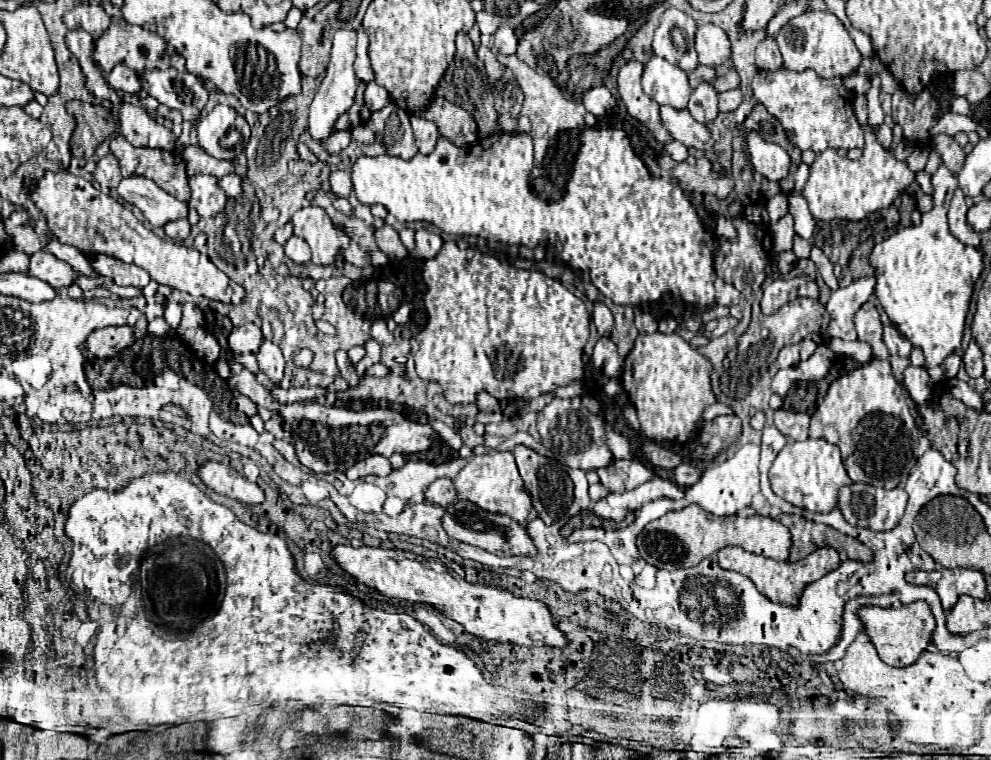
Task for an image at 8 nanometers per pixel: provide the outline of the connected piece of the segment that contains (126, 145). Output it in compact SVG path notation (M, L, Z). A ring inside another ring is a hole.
M123 135L111 141L111 153L117 157L121 175L143 175L153 179L161 189L165 189L175 199L189 199L189 185L183 159L165 149L137 149Z

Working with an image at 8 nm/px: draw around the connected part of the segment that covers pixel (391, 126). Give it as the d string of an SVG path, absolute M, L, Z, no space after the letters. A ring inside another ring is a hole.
M391 103L379 111L373 111L369 121L377 141L387 149L389 155L411 159L417 153L415 135L413 135L407 111Z

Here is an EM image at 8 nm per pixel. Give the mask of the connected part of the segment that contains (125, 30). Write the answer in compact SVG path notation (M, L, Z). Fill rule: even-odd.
M113 19L113 23L109 25L107 31L103 31L103 35L99 39L95 39L95 49L93 49L93 61L101 67L101 71L107 75L115 63L119 61L125 61L127 67L131 67L133 71L137 71L139 75L149 69L149 67L159 67L159 69L165 69L165 67L175 67L179 71L185 71L185 61L181 55L173 53L165 59L161 59L159 55L167 49L169 45L153 31L149 29L143 29L143 27L135 27L135 25L129 25L125 23L123 19Z

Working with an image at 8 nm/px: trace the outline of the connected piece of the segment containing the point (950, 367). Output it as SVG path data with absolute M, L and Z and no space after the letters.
M953 353L953 355L949 355L947 359L945 359L945 363L943 363L943 369L947 371L947 377L955 377L957 375L957 371L959 371L959 367L961 367L961 361L963 361L963 357L961 355L957 355L957 353Z

